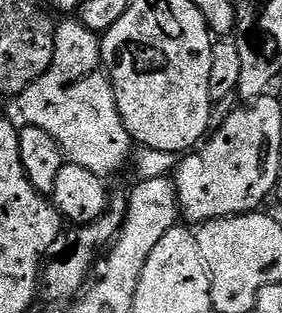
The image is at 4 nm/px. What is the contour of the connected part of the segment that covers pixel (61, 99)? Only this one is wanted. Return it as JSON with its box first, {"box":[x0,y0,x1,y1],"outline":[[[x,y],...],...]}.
{"box":[17,17,179,181],"outline":[[[66,17],[54,29],[52,65],[38,80],[17,96],[18,111],[27,127],[44,129],[60,145],[65,162],[80,165],[88,173],[110,181],[135,151],[137,178],[165,179],[177,168],[179,156],[147,147],[136,150],[128,129],[118,112],[114,86],[102,63],[102,40],[99,32],[88,29],[77,18]]]}

